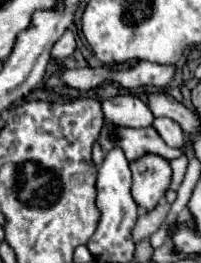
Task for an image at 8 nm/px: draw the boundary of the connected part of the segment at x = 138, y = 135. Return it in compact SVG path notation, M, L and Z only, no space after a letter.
M104 127L100 133L100 145L104 151L110 151L114 147L122 147L128 161L136 161L144 155L160 155L166 161L172 161L180 157L184 151L168 147L158 131L154 127L142 127L142 129L130 129L130 127Z

